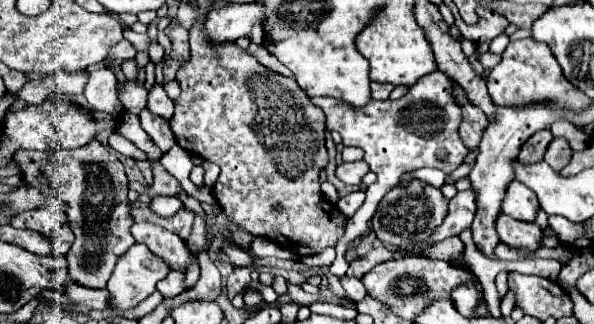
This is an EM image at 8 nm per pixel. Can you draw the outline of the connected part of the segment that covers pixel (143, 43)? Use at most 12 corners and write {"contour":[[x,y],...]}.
{"contour":[[125,28],[125,40],[133,44],[139,52],[149,48],[147,34],[133,34]]}

